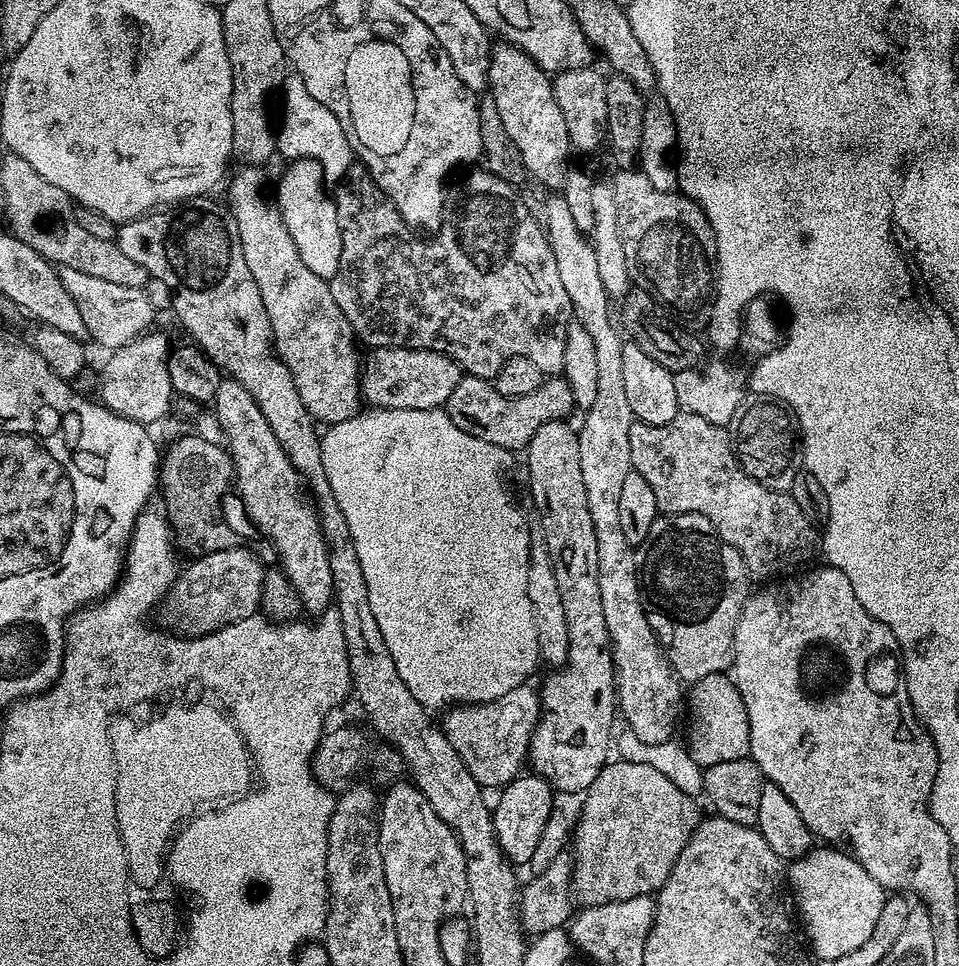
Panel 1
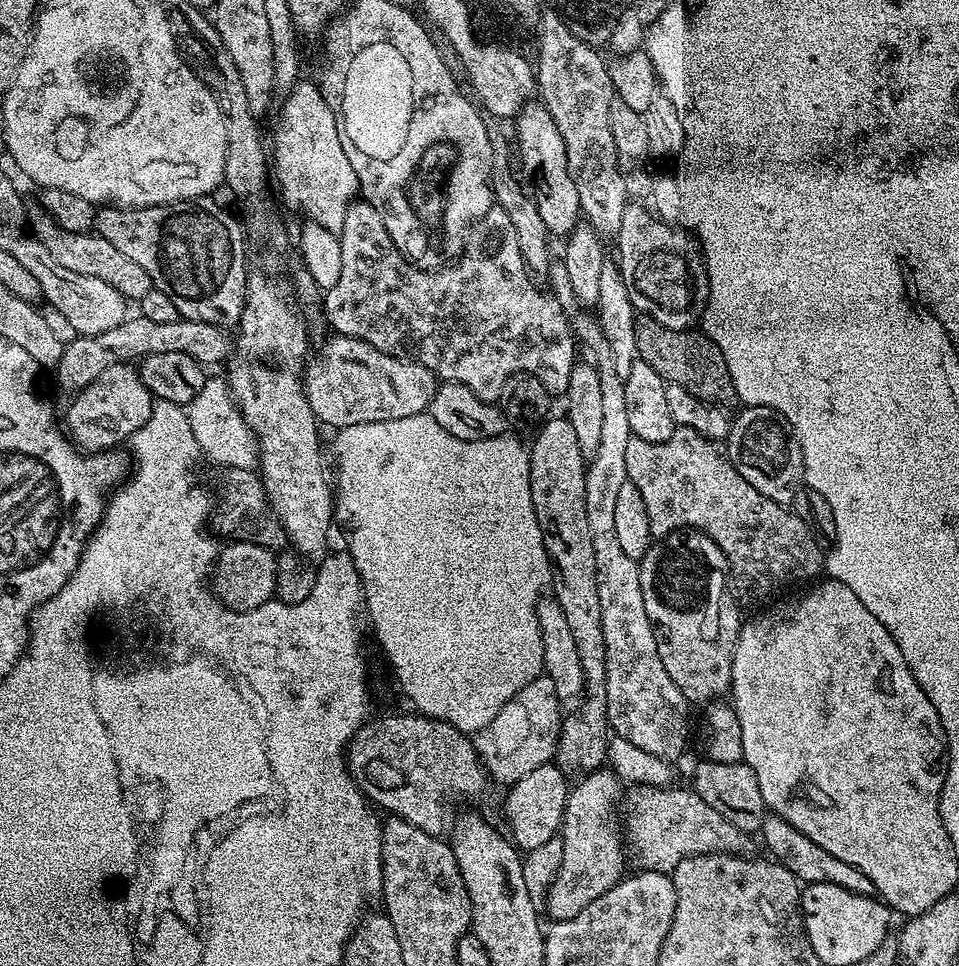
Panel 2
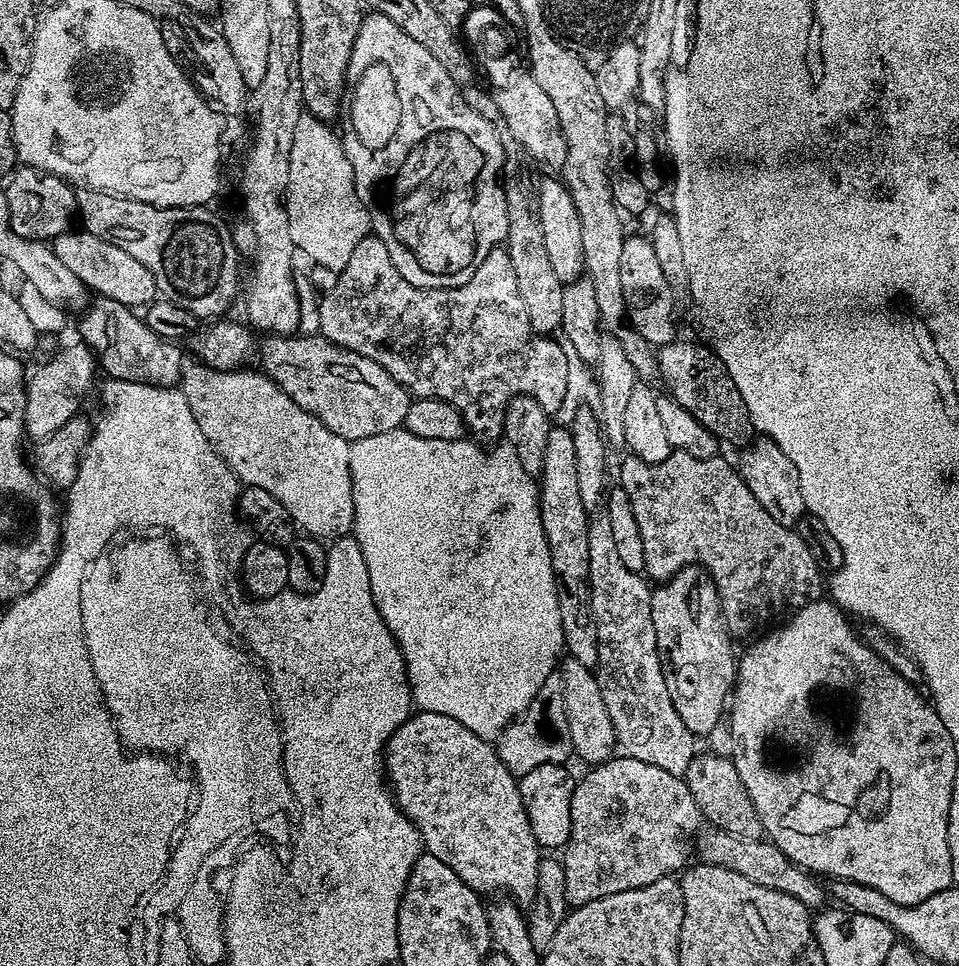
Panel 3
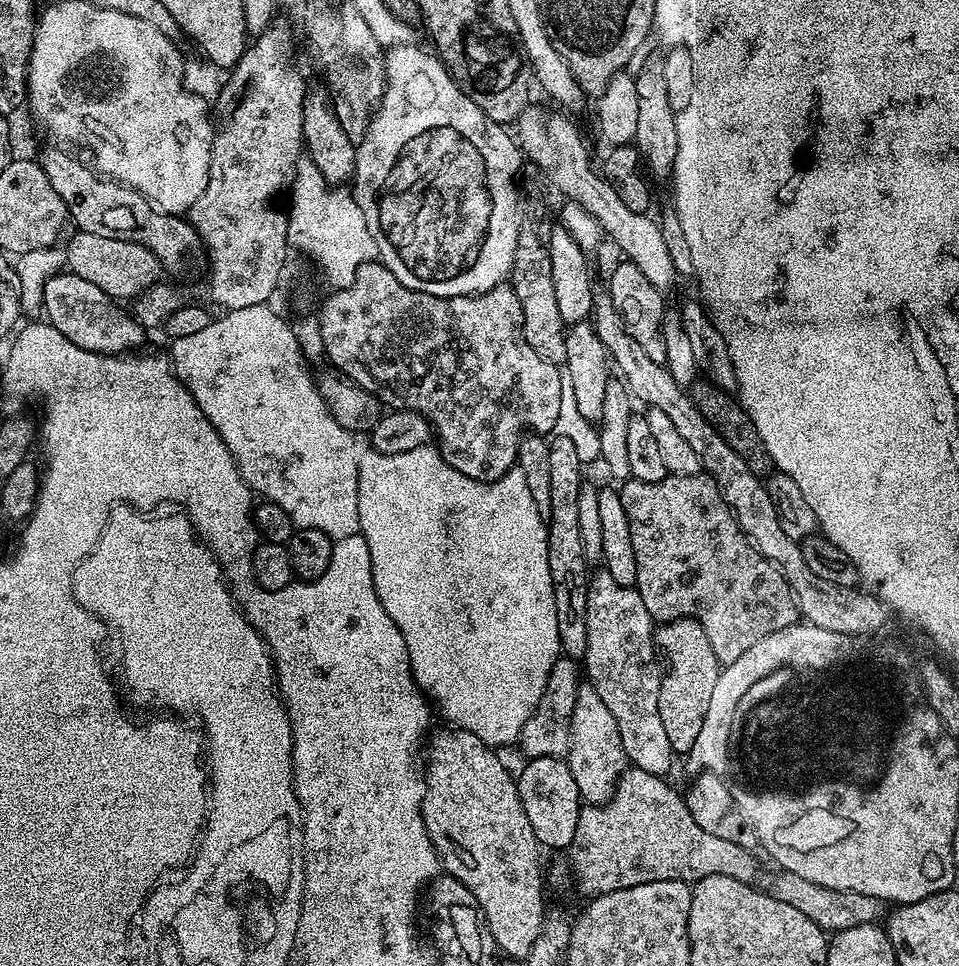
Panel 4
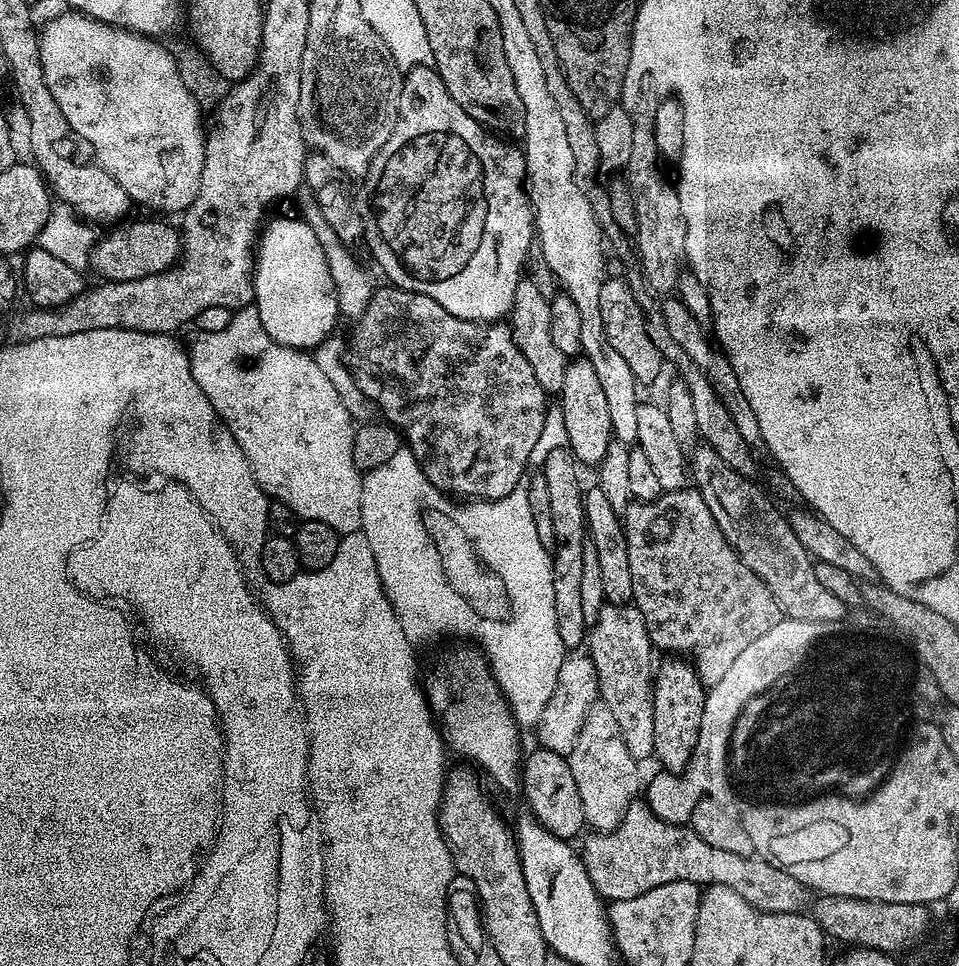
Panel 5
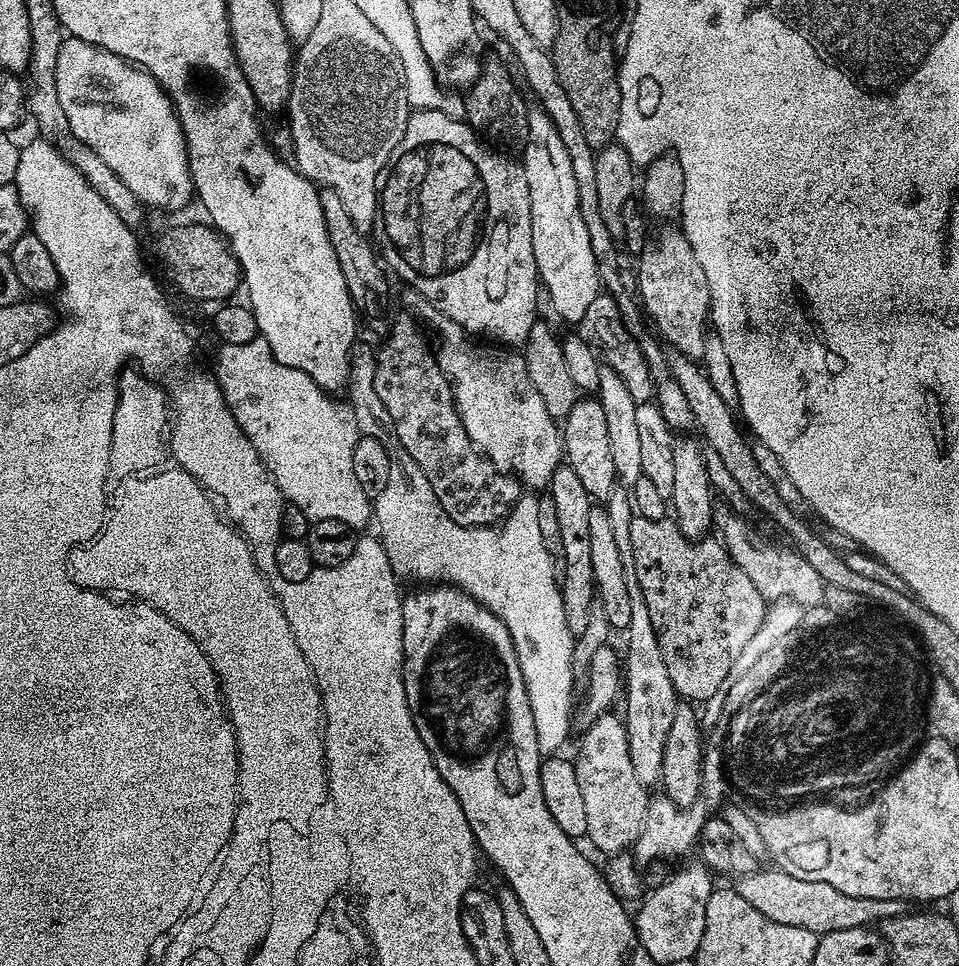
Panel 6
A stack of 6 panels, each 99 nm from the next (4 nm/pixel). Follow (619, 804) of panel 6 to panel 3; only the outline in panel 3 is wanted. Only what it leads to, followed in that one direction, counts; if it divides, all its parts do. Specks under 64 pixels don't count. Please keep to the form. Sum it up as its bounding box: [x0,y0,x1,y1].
[558,658,617,765]

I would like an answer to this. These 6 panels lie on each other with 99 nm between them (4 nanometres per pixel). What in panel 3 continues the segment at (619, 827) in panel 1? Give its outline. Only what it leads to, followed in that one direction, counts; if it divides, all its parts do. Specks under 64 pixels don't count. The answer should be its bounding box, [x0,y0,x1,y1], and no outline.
[694,828,826,910]

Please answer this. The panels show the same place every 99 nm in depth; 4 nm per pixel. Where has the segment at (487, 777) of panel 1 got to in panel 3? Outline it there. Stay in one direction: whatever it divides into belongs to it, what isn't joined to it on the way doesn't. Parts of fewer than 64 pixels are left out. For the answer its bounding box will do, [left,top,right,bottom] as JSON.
[494,670,573,778]

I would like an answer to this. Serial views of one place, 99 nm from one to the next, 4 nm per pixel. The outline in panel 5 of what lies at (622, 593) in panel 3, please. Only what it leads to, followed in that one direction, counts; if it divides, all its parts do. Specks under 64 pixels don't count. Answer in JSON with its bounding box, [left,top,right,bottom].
[586,603,654,762]

